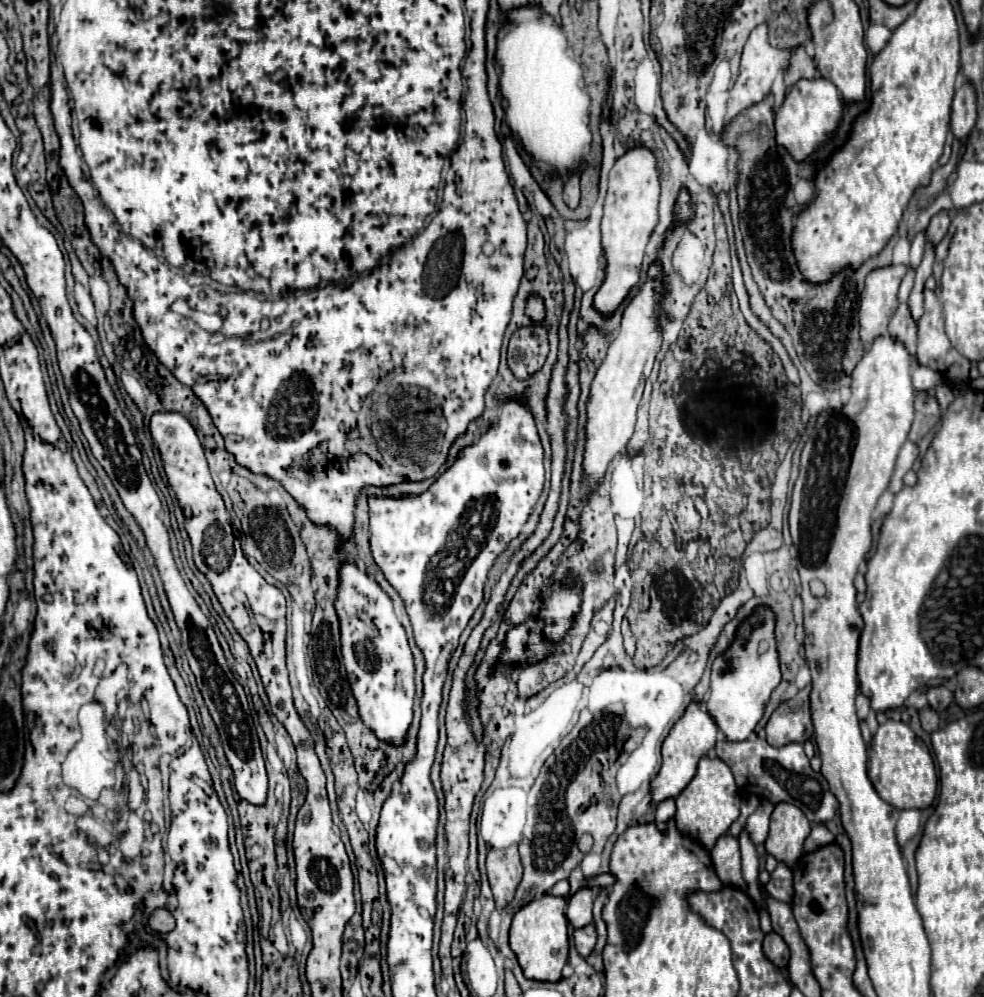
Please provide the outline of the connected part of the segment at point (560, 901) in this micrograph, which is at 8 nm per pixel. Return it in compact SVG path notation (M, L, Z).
M544 895L524 905L512 919L510 947L518 957L518 963L528 979L536 981L560 981L562 967L568 961L568 921L566 899Z

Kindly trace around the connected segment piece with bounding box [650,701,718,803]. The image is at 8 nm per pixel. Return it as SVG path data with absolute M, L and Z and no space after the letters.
M692 701L686 707L686 713L670 729L670 735L666 737L666 741L662 745L662 769L656 775L656 779L652 781L652 785L650 785L652 787L652 803L664 801L666 797L678 797L682 793L682 789L696 775L698 761L702 757L706 757L706 753L714 747L716 735L718 735L718 725L712 719L712 715L706 711L704 703Z

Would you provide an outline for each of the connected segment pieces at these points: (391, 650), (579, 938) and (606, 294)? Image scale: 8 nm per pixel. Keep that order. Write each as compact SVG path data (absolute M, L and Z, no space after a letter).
M346 563L342 565L340 577L338 615L342 621L344 667L352 695L358 703L358 715L380 741L400 747L406 743L406 733L412 725L416 683L414 657L406 631L392 609L392 601L372 577L358 571L356 565Z
M588 925L584 929L576 929L574 931L574 943L576 943L578 953L586 959L592 953L594 945L596 945L596 927Z
M646 145L630 147L616 159L608 177L608 195L602 217L602 247L606 253L606 281L594 297L594 307L610 315L624 301L628 291L638 283L646 243L658 225L658 199L660 199L660 175L654 153Z

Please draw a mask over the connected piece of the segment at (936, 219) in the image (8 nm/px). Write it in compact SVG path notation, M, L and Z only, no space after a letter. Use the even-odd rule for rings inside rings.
M940 211L930 219L930 225L926 229L926 237L928 241L932 241L934 245L948 233L950 227L950 213L948 211Z

